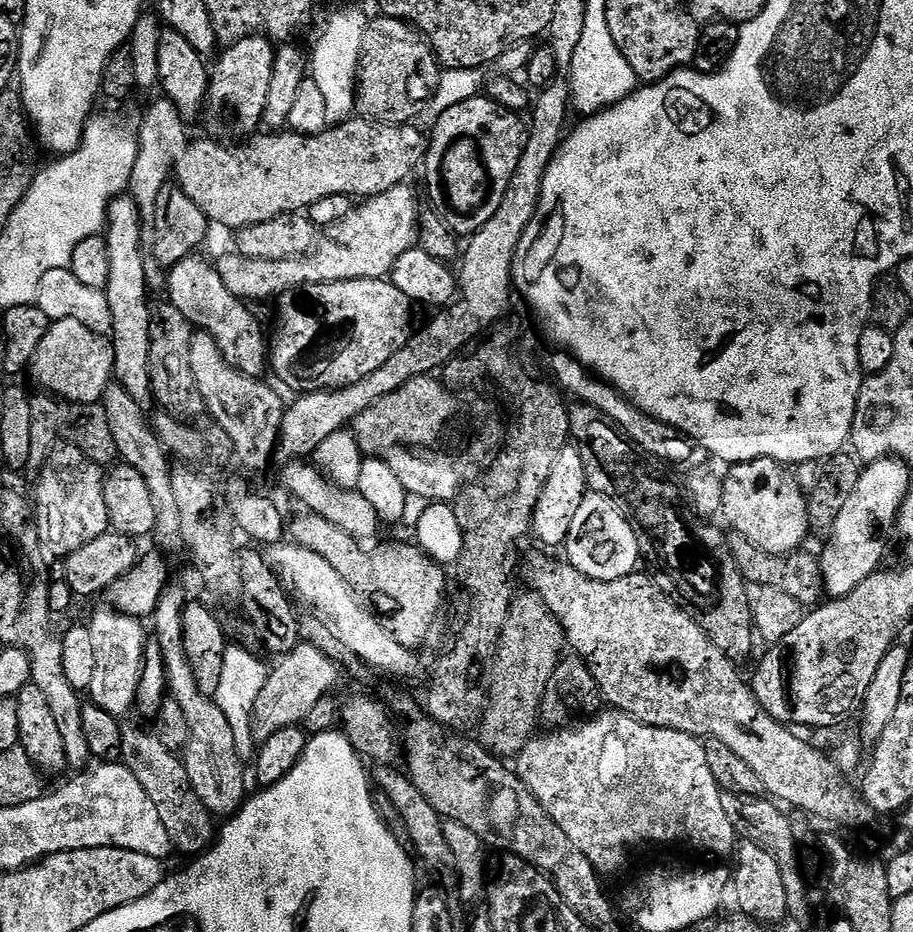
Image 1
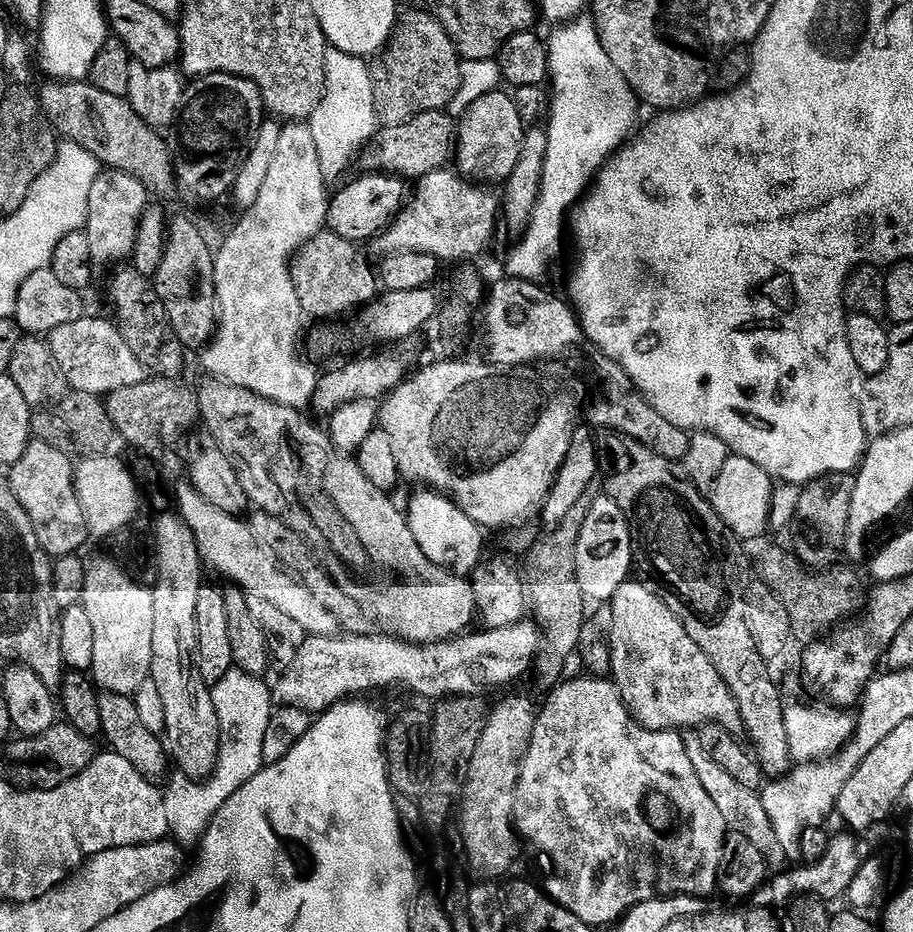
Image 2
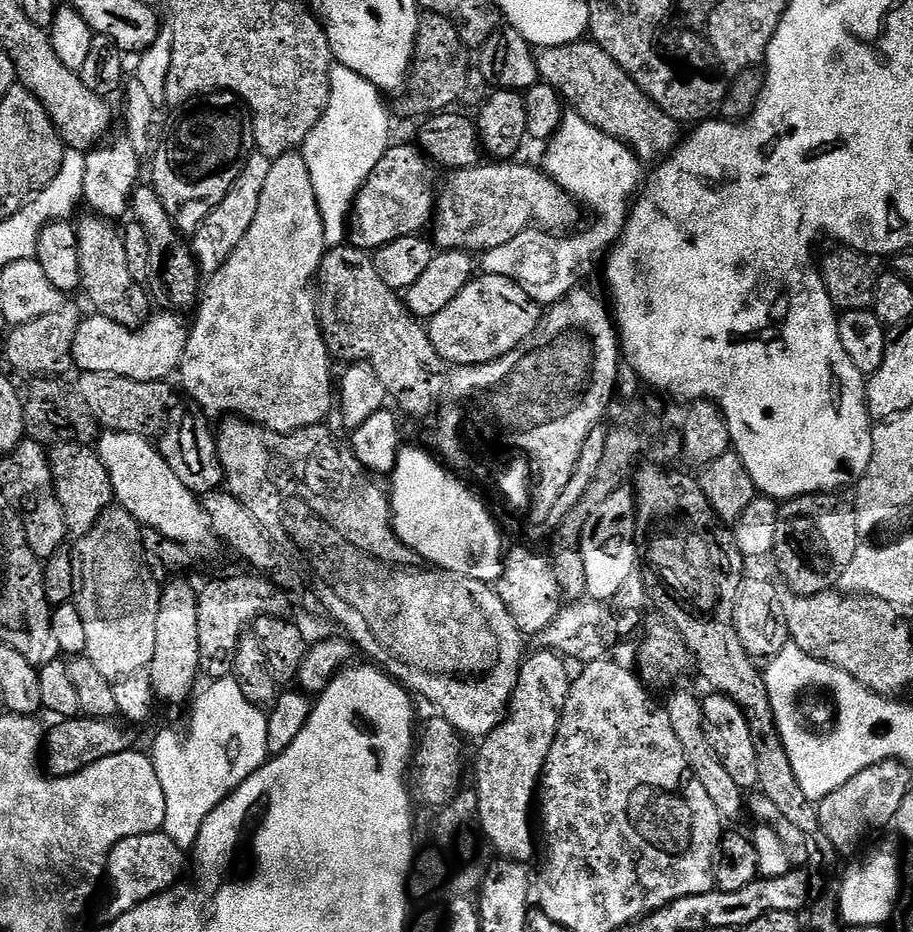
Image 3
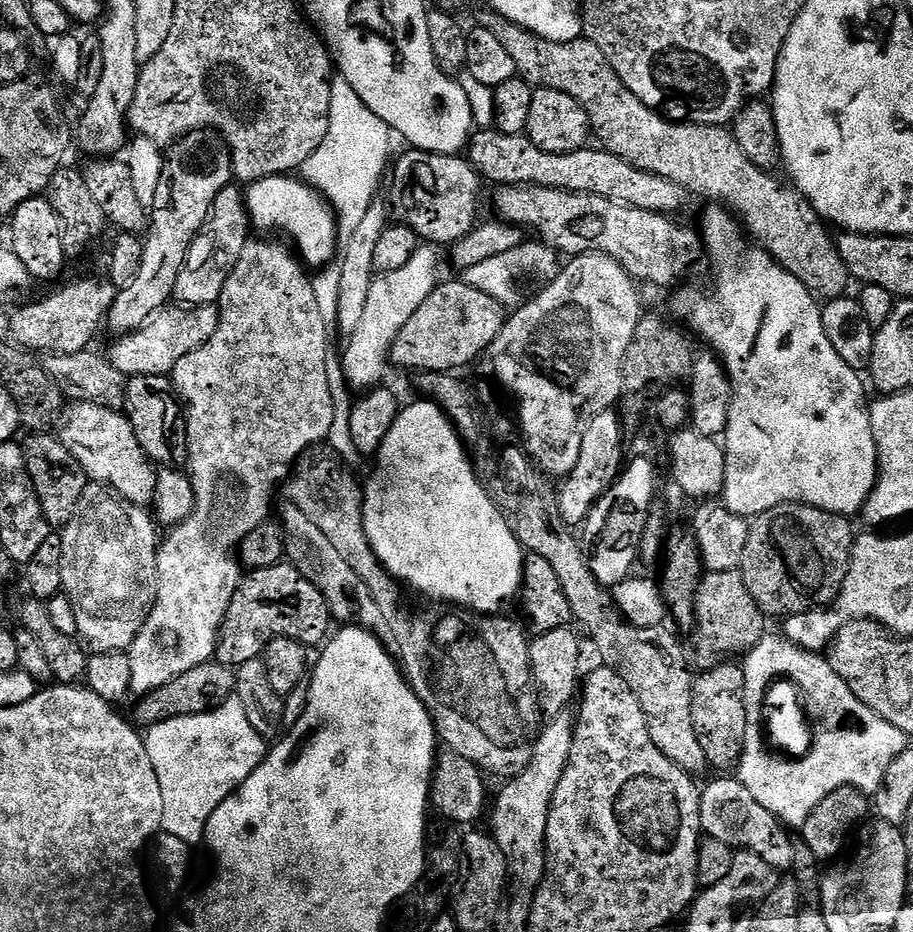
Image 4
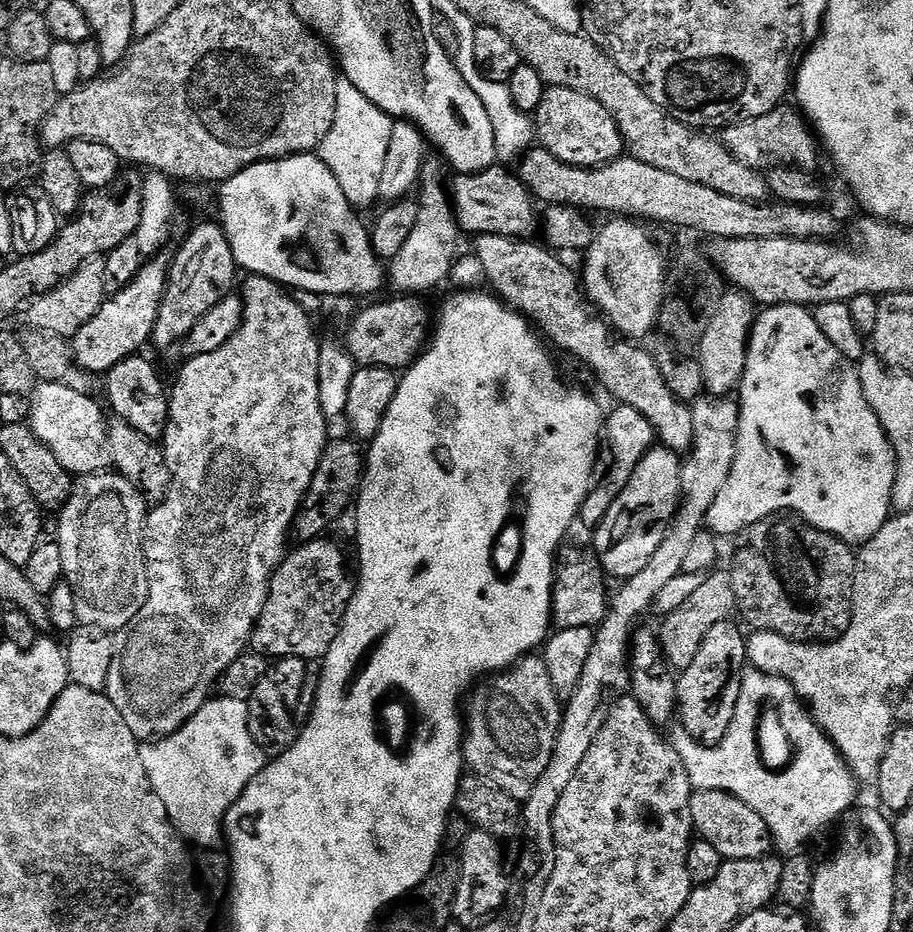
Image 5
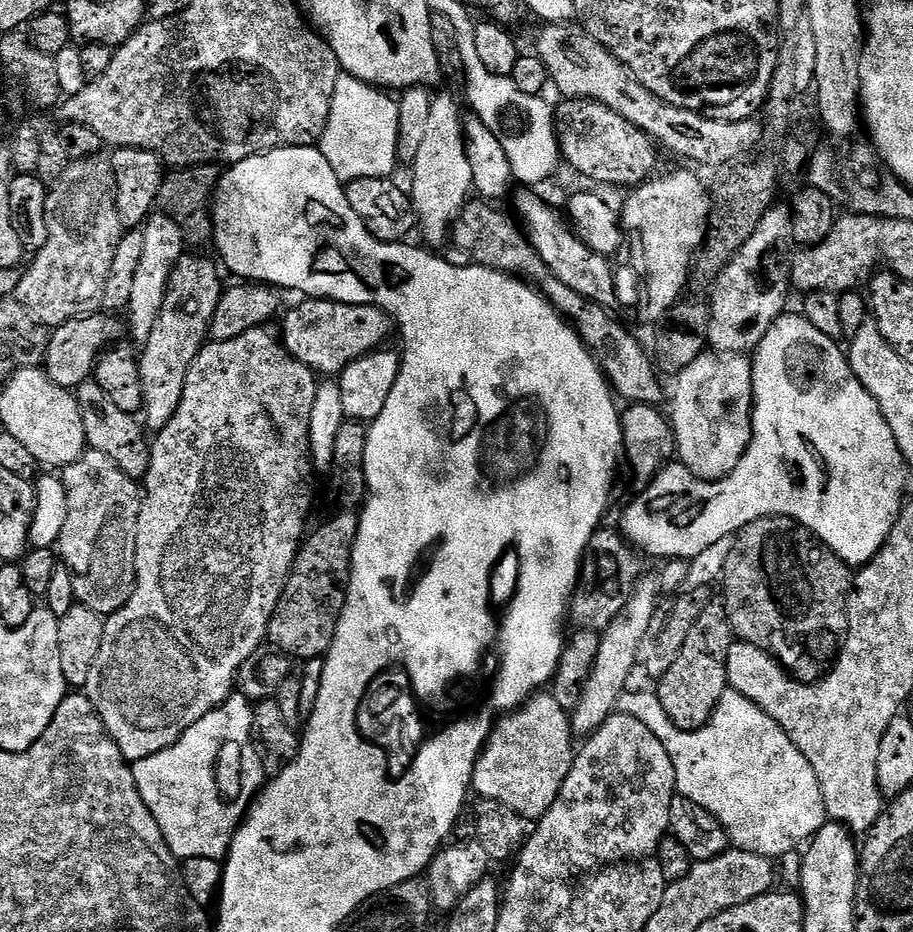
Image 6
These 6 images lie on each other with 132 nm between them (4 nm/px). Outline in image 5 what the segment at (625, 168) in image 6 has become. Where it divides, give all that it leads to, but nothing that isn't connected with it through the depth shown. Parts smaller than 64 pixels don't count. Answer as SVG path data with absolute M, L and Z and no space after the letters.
M545 87L544 97L534 113L534 132L539 143L554 158L579 168L600 168L625 155L624 139L614 118L590 94L569 88Z

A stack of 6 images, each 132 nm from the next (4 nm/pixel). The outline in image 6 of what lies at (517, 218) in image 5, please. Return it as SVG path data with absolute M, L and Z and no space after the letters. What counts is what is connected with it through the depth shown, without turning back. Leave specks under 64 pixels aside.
M528 186L521 187L519 191L520 193L516 196L517 213L515 212L515 215L518 217L528 241L532 243L534 250L542 258L542 262L546 262L552 276L558 278L558 282L566 282L566 286L570 286L570 290L577 291L584 298L600 296L600 292L596 292L596 284L600 284L600 288L604 288L604 284L608 284L608 274L614 270L613 261L607 256L590 250L590 246L586 246L586 242L579 240L572 231L571 223L562 215L561 209L559 212L558 209L551 208L536 193L539 191Z

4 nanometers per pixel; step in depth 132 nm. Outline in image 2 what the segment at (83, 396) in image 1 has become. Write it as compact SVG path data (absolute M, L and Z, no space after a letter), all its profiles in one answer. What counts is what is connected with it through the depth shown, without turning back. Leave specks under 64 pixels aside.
M85 314L78 322L66 322L66 326L58 326L50 333L52 353L71 391L107 398L116 390L145 381L144 364L134 358L134 350L126 346L119 327L108 320Z

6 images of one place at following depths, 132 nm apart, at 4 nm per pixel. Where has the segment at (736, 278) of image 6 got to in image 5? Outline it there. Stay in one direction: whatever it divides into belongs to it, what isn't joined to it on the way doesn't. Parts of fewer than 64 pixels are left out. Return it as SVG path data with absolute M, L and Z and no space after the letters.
M739 290L725 291L714 311L709 313L708 321L703 325L703 334L696 344L696 359L701 368L704 390L709 395L724 398L739 387L744 376L745 354L755 317L755 301L747 293Z

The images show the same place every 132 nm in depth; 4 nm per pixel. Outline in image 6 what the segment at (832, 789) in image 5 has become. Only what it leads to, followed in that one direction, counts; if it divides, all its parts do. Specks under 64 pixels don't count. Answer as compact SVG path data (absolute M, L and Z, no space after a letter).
M731 690L724 692L706 726L683 732L670 722L655 691L632 691L620 695L618 711L638 718L666 746L666 754L674 762L677 793L714 816L726 830L733 849L777 858L811 841L826 823L814 766L794 746L786 730L750 698Z

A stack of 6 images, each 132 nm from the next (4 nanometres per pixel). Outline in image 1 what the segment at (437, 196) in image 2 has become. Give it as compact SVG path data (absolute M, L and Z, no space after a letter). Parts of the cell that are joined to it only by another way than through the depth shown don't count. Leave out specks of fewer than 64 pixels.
M405 182L386 190L377 196L367 197L363 202L357 203L352 212L342 218L338 224L327 229L328 240L321 239L314 251L307 258L262 261L252 260L237 254L224 256L220 261L215 261L216 273L226 282L230 294L234 294L239 300L253 302L252 300L268 300L279 297L285 292L291 292L302 288L306 284L329 284L335 280L382 280L391 273L394 262L406 254L406 250L417 247L418 229L420 226L421 201L416 201L416 192L411 183Z

